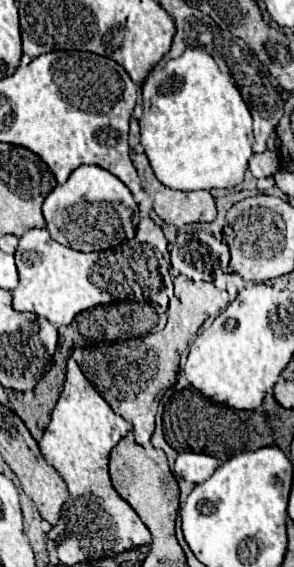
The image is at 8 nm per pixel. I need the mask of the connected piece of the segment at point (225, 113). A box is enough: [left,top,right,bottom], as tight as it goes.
[139,49,253,191]

